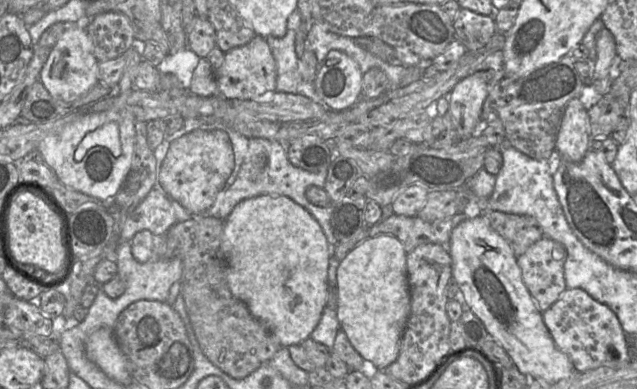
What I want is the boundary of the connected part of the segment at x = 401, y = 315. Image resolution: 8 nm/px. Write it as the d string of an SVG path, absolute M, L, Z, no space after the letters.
M393 235L368 237L339 263L337 269L337 318L351 345L365 360L384 370L400 350L410 316L407 253Z

